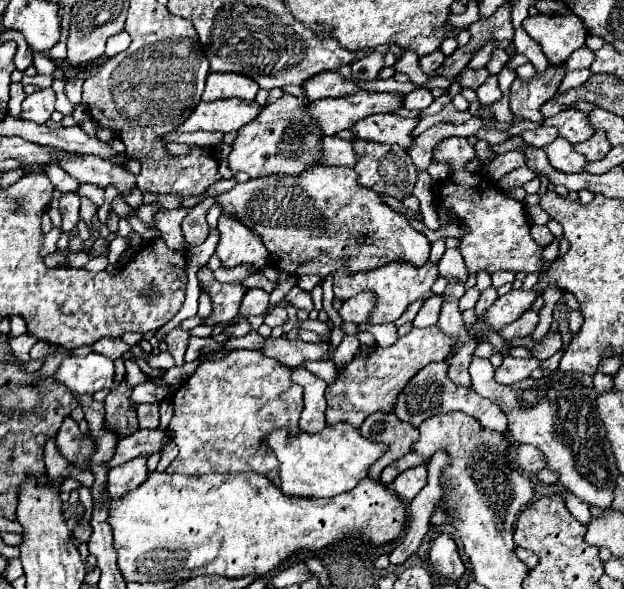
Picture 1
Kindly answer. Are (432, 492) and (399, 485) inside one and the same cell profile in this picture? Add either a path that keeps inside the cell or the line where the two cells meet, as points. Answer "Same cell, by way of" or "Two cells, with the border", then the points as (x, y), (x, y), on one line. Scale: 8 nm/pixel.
Two cells, with the border (407, 503), (410, 500), (413, 500), (420, 493), (420, 490), (422, 490), (422, 488), (424, 488), (424, 486), (427, 484), (426, 465)

